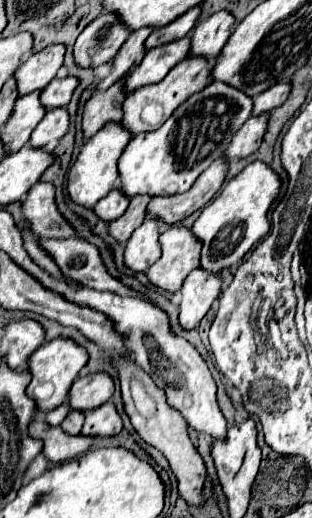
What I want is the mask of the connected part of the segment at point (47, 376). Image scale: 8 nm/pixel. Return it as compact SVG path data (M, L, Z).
M64 337L44 343L30 355L28 371L32 375L32 381L28 385L28 395L34 399L38 411L46 413L46 411L52 411L64 403L64 399L70 391L70 383L76 379L78 371L86 365L86 361L88 361L86 351L82 347L78 347L72 339L64 339Z

